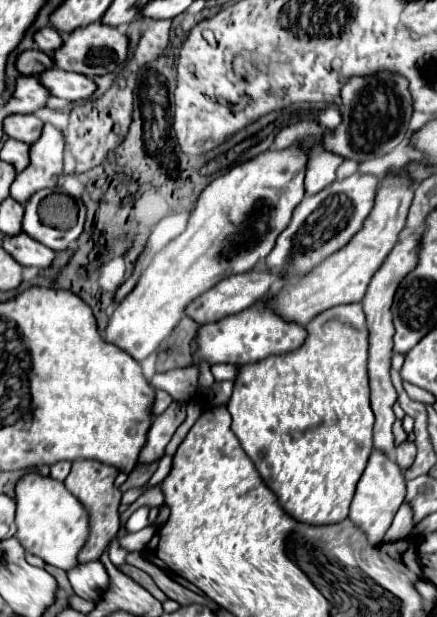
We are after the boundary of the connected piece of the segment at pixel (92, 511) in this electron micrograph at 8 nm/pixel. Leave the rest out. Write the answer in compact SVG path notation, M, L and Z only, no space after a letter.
M75 461L71 473L65 479L67 489L81 501L81 505L85 507L85 511L89 513L89 537L87 543L83 547L83 551L79 553L79 561L91 561L91 559L99 559L103 555L103 551L107 549L109 541L113 539L120 528L120 512L119 506L121 501L121 492L115 487L115 477L117 477L117 469L97 463L97 461Z

